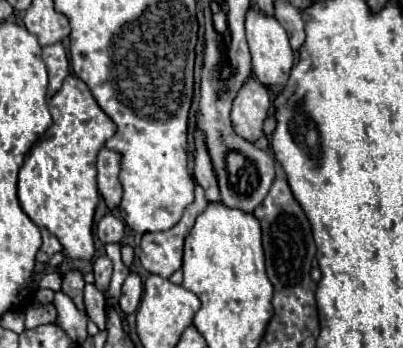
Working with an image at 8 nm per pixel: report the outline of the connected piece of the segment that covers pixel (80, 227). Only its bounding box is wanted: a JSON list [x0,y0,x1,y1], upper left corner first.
[18,74,116,260]

